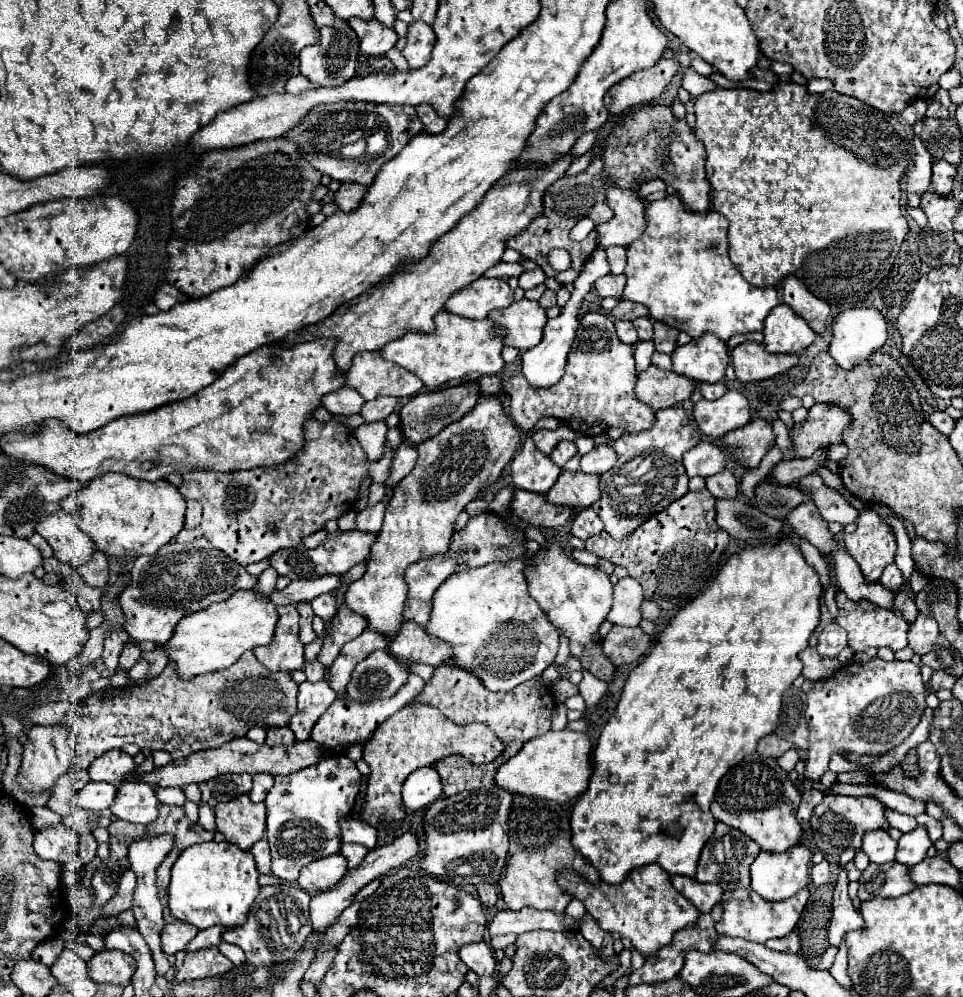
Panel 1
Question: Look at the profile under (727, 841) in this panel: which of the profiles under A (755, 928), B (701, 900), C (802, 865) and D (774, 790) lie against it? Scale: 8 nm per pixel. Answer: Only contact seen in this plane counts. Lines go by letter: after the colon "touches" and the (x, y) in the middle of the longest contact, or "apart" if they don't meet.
A: touches (736, 889)
B: touches (709, 883)
C: touches (749, 868)
D: touches (741, 831)

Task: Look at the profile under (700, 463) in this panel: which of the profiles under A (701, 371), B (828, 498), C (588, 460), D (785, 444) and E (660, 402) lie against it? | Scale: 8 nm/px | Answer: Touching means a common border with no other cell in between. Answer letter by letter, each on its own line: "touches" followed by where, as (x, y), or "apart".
A: apart
B: apart
C: apart
D: apart
E: apart

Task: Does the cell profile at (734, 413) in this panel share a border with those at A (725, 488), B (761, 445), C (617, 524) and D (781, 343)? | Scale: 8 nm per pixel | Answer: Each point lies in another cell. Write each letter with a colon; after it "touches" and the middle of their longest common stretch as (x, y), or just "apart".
A: apart
B: touches (733, 429)
C: touches (696, 428)
D: apart

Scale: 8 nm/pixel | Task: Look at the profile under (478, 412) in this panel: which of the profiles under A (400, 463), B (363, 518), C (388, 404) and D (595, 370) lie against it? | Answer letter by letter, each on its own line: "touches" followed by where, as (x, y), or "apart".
A: touches (410, 470)
B: touches (383, 519)
C: apart
D: touches (513, 419)

